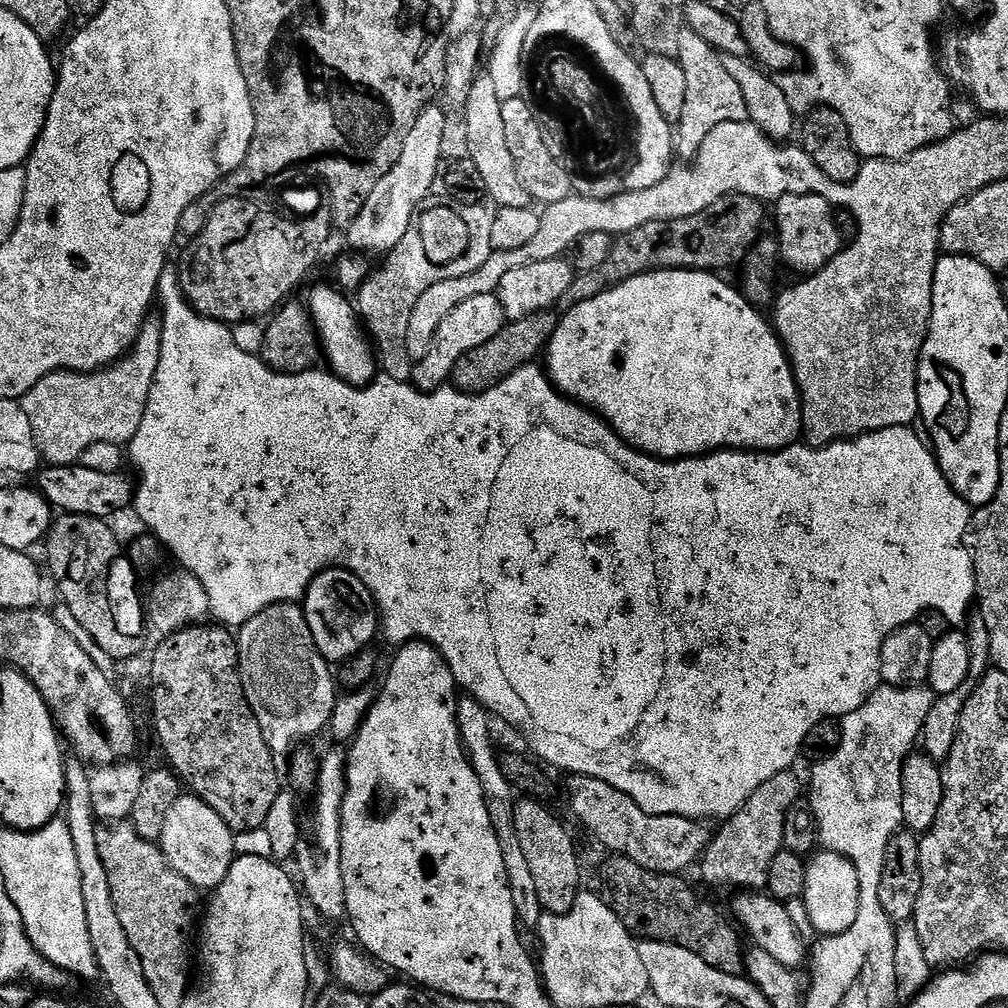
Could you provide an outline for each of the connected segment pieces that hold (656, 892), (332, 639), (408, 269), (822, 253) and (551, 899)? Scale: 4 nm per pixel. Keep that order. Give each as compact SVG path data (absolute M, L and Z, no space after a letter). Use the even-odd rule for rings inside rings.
M612 854L607 858L609 860L600 868L598 895L614 914L618 914L629 932L646 940L682 946L682 950L698 954L706 966L714 966L714 970L722 970L722 974L745 975L746 948L740 945L741 933L727 915L720 916L714 905L704 904L683 875L651 872L625 856Z
M325 568L318 573L310 582L302 607L316 648L329 662L350 659L369 647L372 639L378 636L376 602L368 587L353 572L347 572L344 568Z
M428 212L428 216L420 216L420 220L412 220L410 230L406 230L402 242L398 242L398 246L394 246L383 257L384 265L369 275L354 296L354 307L374 345L379 371L403 384L409 383L412 378L414 362L406 350L406 330L410 326L410 313L418 303L418 298L422 298L430 286L446 282L446 278L462 278L466 274L474 274L474 270L478 270L485 262L485 257L479 251L470 252L470 245L464 244L464 256L448 260L444 268L440 268L440 264L432 264L428 256L448 248L448 244L432 244L432 240L424 244L424 236L432 236L432 224L436 224L436 216L432 216L432 212Z
M786 194L781 200L775 201L776 232L780 245L780 260L788 263L800 274L821 272L833 258L842 251L840 244L840 228L836 225L837 213L826 198L814 194Z
M531 798L517 799L516 809L510 814L510 826L515 830L526 866L534 878L532 889L545 913L561 916L574 906L582 891L580 885L580 860L576 857L576 844L564 824L551 812L551 807Z

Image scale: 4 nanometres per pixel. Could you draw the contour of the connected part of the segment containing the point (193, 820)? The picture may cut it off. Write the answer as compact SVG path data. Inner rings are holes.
M181 794L166 817L158 847L168 859L168 867L177 872L197 890L215 890L226 878L236 859L235 835L226 822L209 806L191 794Z

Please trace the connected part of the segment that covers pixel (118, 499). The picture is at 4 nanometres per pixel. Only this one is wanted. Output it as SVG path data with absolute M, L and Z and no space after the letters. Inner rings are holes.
M51 465L45 467L38 475L37 491L49 504L65 515L98 517L111 519L118 512L128 509L135 501L135 481L126 472L114 474L95 473L85 467L76 465Z

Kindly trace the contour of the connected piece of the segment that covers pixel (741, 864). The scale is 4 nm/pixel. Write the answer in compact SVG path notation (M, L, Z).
M795 771L774 774L770 782L762 782L750 798L715 829L712 841L698 861L700 876L712 888L736 888L735 890L764 890L770 878L770 862L784 851L782 830L786 826L786 814L790 806L801 799L800 780Z

